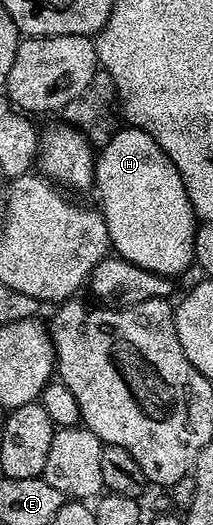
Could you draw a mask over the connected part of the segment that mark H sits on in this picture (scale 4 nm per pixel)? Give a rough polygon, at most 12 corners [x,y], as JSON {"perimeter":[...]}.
{"perimeter":[[145,130],[98,149],[93,188],[123,260],[192,267],[185,182]]}

